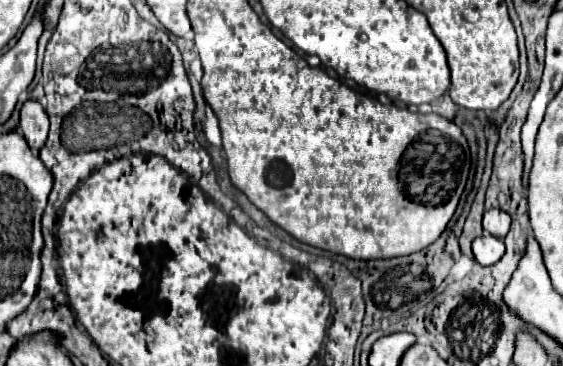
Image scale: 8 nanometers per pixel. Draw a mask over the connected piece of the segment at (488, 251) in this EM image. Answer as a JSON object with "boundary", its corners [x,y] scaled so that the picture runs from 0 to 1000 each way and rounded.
{"boundary":[[[863,634],[849,656],[842,656],[838,689],[856,727],[870,727],[895,699],[895,656],[885,645],[870,645]]]}

